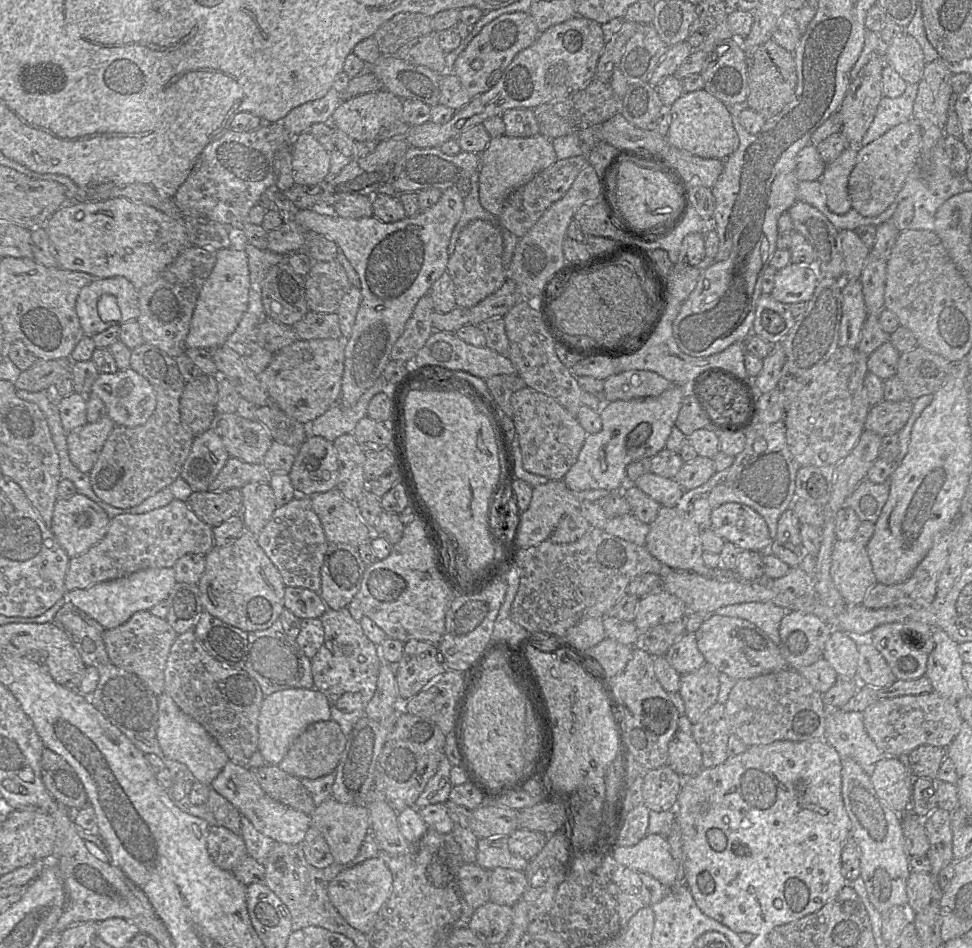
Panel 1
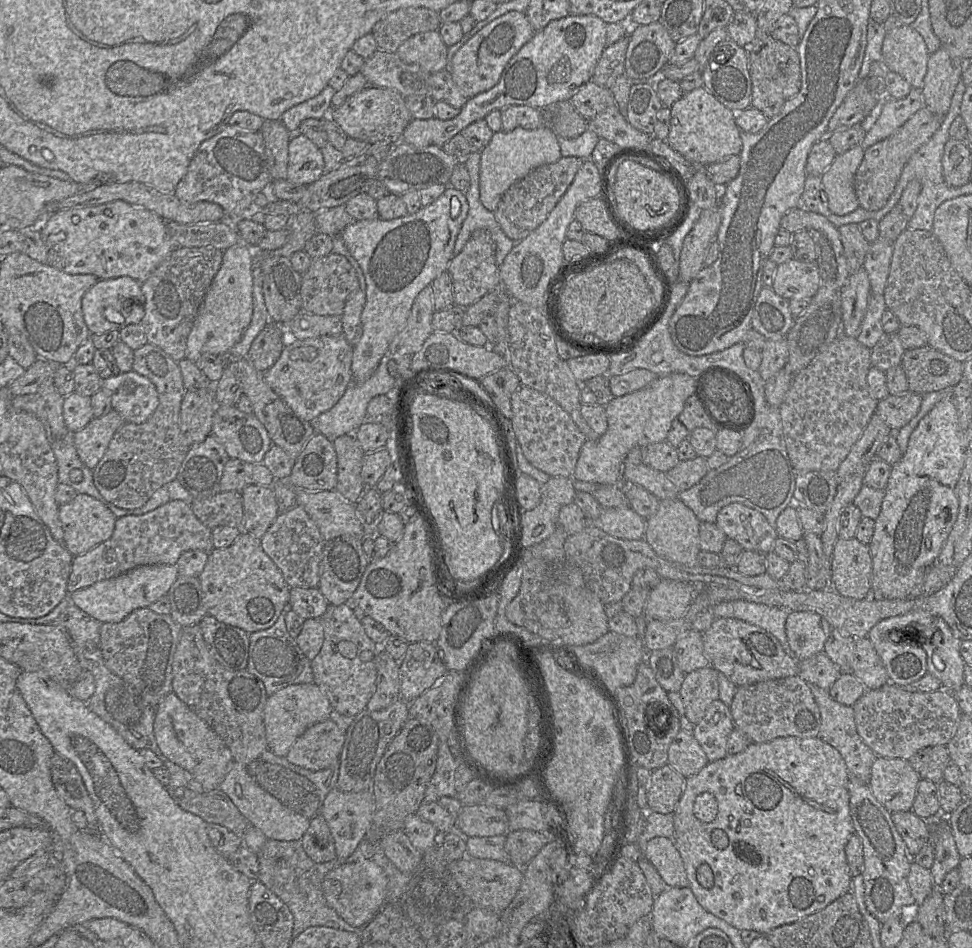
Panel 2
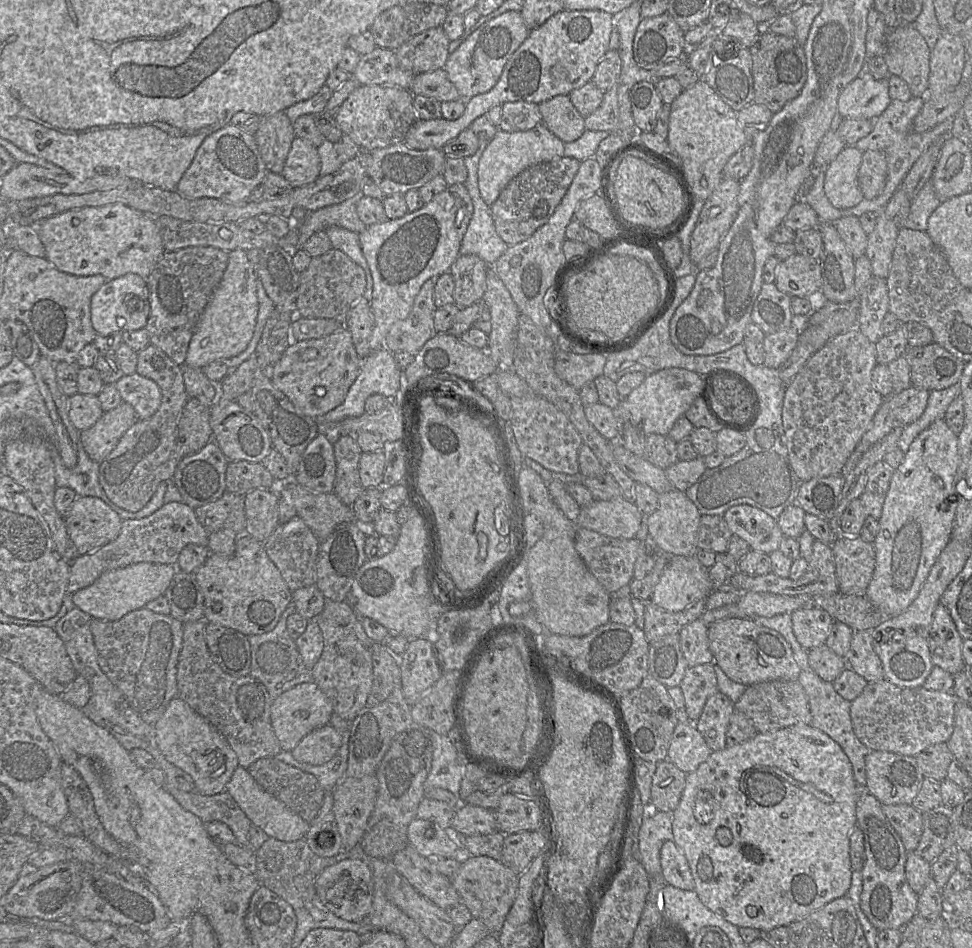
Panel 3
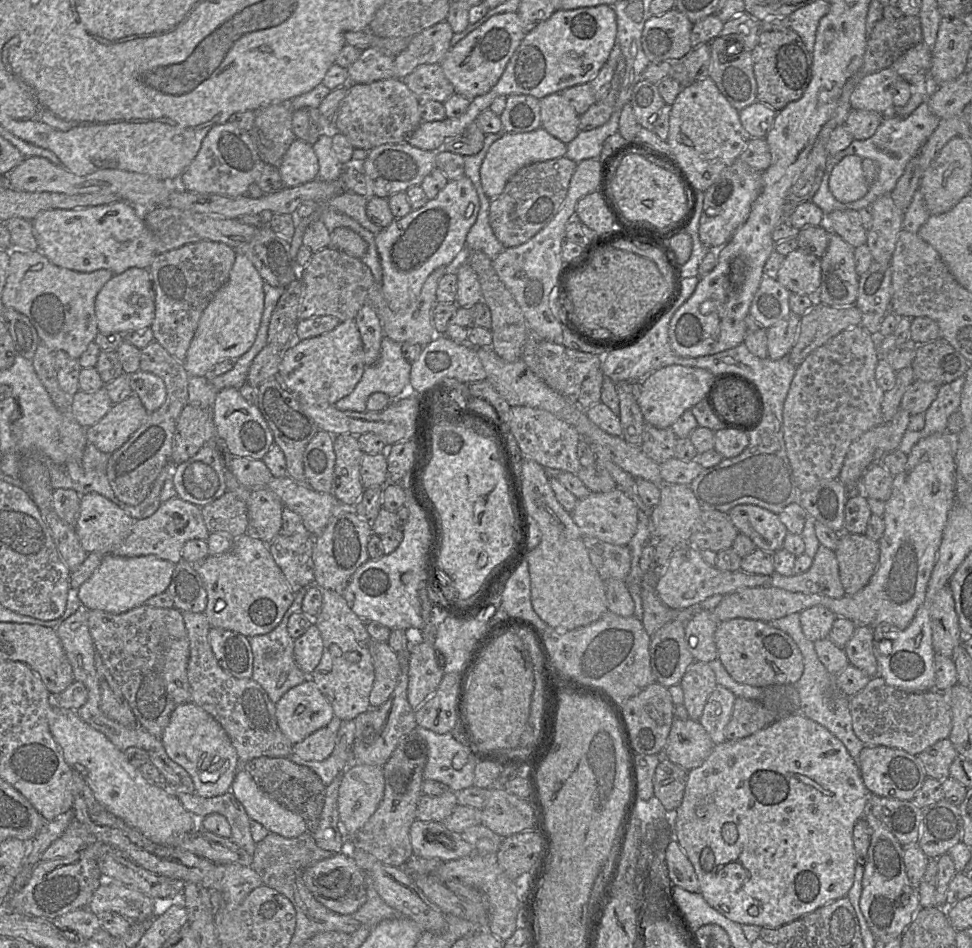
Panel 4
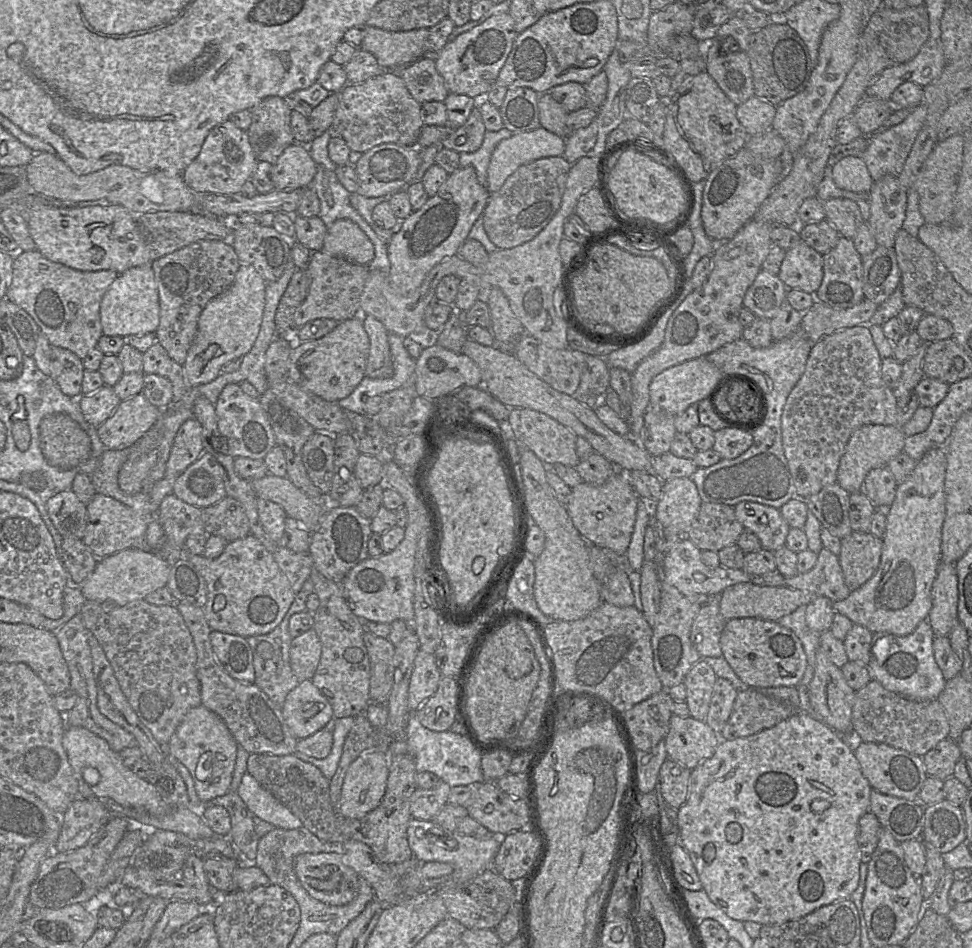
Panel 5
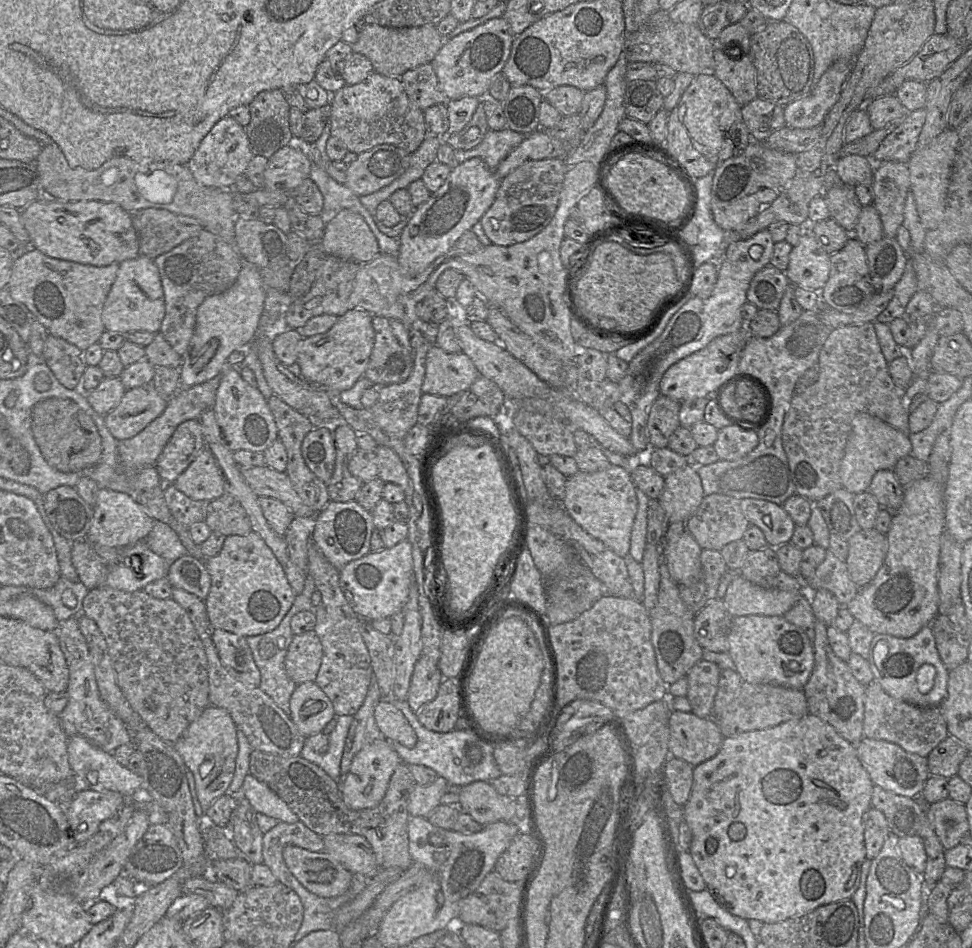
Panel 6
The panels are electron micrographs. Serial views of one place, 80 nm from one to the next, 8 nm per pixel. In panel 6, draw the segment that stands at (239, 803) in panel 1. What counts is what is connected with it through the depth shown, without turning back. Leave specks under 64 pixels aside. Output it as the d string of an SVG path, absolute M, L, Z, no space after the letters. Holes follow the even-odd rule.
M250 773L244 778L241 795L248 800L256 812L273 817L280 822L296 823L300 821L297 815L273 790Z

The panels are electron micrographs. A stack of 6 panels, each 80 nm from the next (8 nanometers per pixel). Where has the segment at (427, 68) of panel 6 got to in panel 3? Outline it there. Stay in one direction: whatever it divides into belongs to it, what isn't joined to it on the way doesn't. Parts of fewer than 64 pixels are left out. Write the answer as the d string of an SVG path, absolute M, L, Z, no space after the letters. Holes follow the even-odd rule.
M444 69L416 74L410 91L413 95L435 98L439 102L456 101L460 99L457 88L448 79L448 75Z

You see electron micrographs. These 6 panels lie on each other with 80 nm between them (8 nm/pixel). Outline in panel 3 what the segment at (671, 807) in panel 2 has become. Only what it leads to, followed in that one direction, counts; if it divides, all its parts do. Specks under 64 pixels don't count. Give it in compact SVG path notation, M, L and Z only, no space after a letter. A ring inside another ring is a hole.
M665 759L657 764L651 784L651 802L659 811L673 813L685 787L686 773Z

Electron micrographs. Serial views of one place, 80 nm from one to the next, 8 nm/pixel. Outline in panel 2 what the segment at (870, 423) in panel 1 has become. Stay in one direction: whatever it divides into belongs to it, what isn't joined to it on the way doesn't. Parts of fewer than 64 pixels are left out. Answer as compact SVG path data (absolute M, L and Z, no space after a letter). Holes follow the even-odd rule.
M911 391L900 395L888 395L879 401L875 414L895 433L918 413L921 401L922 395Z

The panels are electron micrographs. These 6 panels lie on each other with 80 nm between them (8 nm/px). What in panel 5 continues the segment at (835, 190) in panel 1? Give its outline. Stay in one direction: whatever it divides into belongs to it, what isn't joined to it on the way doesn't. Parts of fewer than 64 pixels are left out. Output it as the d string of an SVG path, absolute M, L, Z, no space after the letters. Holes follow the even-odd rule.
M846 156L832 169L834 185L846 193L869 193L872 176L867 163L858 156Z

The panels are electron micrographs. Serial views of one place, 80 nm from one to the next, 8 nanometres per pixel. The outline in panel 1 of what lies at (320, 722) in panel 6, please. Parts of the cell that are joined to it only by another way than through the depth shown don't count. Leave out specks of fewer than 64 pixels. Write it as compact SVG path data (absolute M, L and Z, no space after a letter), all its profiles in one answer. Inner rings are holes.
M292 688L276 691L264 697L258 716L258 746L266 764L278 765L293 741L310 724L331 720L327 697L315 688Z

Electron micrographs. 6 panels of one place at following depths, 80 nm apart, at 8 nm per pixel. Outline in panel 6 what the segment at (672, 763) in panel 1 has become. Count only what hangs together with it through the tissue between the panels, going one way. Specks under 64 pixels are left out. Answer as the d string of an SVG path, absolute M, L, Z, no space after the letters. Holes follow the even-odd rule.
M672 711L669 718L669 755L690 765L714 757L724 736L712 718L699 718L693 713Z

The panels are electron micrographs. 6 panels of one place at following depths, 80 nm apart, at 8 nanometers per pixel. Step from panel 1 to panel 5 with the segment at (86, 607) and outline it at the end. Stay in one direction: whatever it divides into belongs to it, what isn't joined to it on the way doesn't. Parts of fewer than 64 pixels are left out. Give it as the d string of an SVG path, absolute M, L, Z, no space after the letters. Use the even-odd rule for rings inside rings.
M129 547L98 559L93 572L79 585L88 601L111 601L123 606L135 600L144 599L148 594L165 587L171 570L171 563L155 552Z

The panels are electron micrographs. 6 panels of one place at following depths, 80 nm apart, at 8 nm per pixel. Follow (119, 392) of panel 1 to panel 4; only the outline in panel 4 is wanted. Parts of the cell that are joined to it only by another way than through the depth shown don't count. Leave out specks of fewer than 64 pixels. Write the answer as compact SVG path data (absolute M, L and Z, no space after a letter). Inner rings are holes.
M143 371L127 375L132 393L139 397L148 413L162 406L166 399L166 386L160 377Z

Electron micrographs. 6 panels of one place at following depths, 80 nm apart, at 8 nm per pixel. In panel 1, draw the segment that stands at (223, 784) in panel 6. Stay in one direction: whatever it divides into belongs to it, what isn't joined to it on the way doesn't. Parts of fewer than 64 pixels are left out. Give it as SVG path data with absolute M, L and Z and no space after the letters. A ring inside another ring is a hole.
M166 694L157 696L156 737L163 754L169 759L185 764L197 781L210 787L229 758L216 740L195 720L184 714Z

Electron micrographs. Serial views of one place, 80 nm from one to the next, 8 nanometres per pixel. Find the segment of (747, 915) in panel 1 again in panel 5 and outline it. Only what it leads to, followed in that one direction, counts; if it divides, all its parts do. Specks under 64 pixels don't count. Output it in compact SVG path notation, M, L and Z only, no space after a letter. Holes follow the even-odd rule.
M805 714L791 715L777 721L773 725L758 731L756 733L732 740L722 740L714 754L697 768L692 768L690 784L686 798L682 806L677 810L677 843L680 843L689 855L701 881L701 889L706 893L712 903L723 913L739 922L756 922L759 925L773 925L791 921L801 917L810 911L823 905L831 903L842 898L850 898L857 879L859 866L861 863L861 854L857 843L857 828L863 814L870 810L871 787L868 784L853 750L819 717L810 717Z

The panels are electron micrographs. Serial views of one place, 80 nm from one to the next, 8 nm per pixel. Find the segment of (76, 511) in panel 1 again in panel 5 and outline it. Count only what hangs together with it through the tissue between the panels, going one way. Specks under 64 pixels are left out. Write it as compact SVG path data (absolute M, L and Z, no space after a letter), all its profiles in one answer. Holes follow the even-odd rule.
M95 493L86 507L88 520L82 541L96 558L101 559L120 550L137 547L137 544L145 539L148 518L136 513L118 500Z

